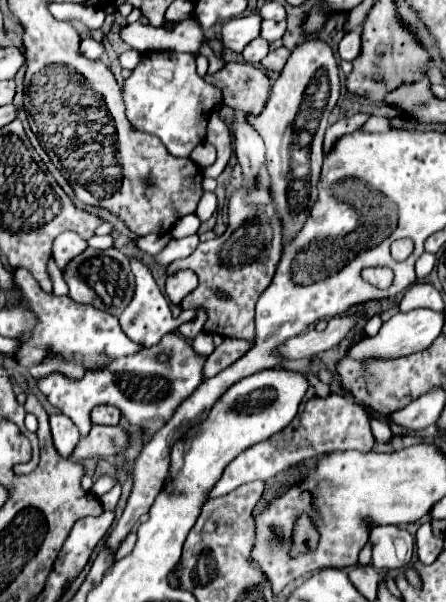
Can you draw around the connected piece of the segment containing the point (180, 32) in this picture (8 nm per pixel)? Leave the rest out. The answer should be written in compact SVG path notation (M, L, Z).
M188 18L174 26L172 30L154 28L142 22L134 22L122 28L122 40L130 44L132 48L140 52L190 52L198 54L200 44L204 38L202 28L196 24L196 20Z

